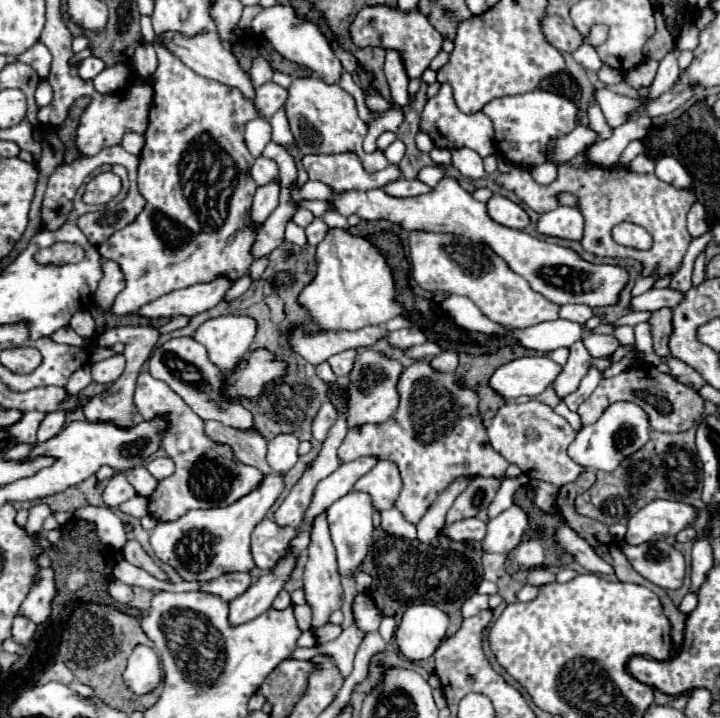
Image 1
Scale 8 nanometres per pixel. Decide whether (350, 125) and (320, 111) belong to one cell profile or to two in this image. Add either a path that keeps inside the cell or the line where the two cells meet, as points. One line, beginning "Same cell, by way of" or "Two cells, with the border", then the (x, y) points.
Same cell, by way of (337, 112)

